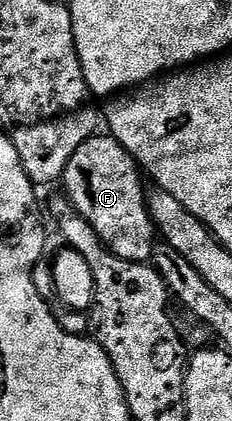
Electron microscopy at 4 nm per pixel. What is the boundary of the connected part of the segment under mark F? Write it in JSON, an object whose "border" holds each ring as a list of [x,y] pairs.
{"border":[[[94,135],[85,139],[77,151],[68,160],[68,165],[63,171],[61,178],[62,192],[65,194],[72,207],[97,231],[101,243],[113,255],[117,255],[126,261],[142,261],[144,263],[152,260],[157,244],[157,230],[151,218],[151,212],[147,209],[148,190],[143,189],[144,174],[135,163],[135,158],[121,147],[121,143],[116,137],[110,135]]]}

